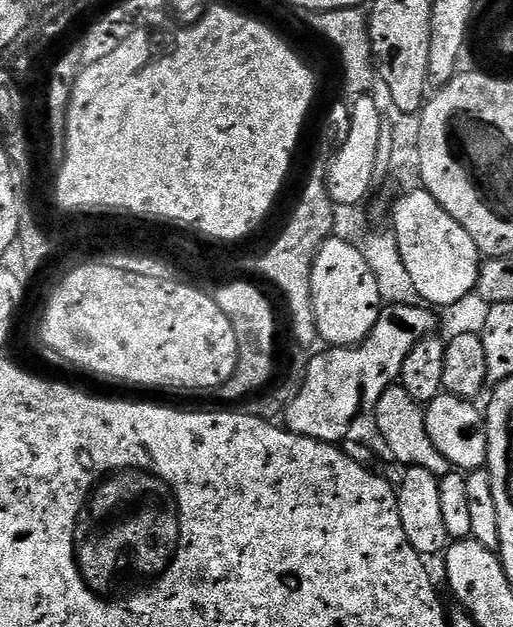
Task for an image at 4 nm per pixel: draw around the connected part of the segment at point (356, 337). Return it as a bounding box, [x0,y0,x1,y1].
[311,237,383,347]

